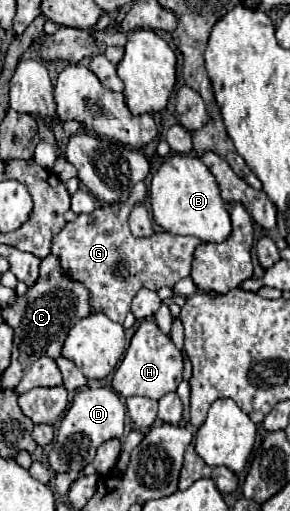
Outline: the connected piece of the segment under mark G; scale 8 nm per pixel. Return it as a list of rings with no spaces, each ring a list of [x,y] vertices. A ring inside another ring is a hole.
[[[141,181],[133,187],[125,205],[101,205],[89,215],[79,215],[53,237],[53,253],[61,259],[65,273],[91,291],[93,313],[103,313],[117,323],[125,321],[133,295],[141,287],[157,291],[161,287],[173,287],[179,279],[189,277],[193,251],[201,243],[197,237],[183,237],[165,231],[147,239],[133,237],[127,225],[127,217],[133,207],[131,201],[143,201],[145,195],[147,185]]]

